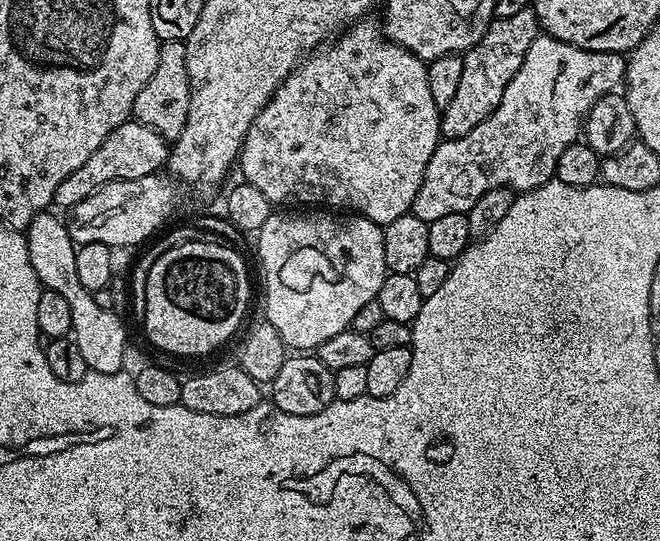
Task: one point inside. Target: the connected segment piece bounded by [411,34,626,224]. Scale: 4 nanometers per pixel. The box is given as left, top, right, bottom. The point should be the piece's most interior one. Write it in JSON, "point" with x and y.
{"point":[517,146]}

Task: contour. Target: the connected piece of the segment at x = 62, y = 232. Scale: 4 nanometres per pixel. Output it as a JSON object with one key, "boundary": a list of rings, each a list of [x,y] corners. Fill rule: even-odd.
{"boundary":[[[52,210],[39,212],[30,222],[26,230],[26,246],[30,254],[30,266],[34,266],[34,274],[38,274],[44,288],[54,290],[54,294],[62,294],[70,306],[70,322],[72,331],[70,338],[78,342],[78,351],[86,361],[89,372],[98,374],[114,374],[125,367],[124,355],[128,352],[128,332],[120,321],[119,311],[102,310],[98,302],[94,302],[92,293],[78,282],[78,266],[74,263],[77,245],[73,244],[68,225],[63,219],[55,216]]]}

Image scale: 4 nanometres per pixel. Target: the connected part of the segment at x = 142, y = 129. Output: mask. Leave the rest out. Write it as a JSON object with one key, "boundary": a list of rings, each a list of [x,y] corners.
{"boundary":[[[130,118],[118,126],[118,130],[110,130],[106,142],[102,142],[102,146],[98,146],[98,150],[94,150],[94,154],[90,154],[90,158],[86,158],[86,162],[82,162],[74,174],[70,174],[70,178],[63,180],[62,186],[58,186],[56,191],[55,207],[71,210],[75,204],[82,202],[82,198],[90,198],[90,194],[115,180],[155,176],[167,165],[169,151],[169,141],[164,140],[162,134]]]}

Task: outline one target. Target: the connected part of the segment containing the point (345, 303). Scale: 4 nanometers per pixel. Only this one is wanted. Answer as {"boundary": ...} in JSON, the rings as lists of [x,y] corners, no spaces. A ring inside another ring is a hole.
{"boundary":[[[328,210],[273,211],[255,237],[256,252],[264,267],[263,315],[282,334],[285,345],[292,350],[315,350],[322,342],[351,328],[354,314],[375,300],[382,290],[384,277],[389,275],[386,258],[382,254],[384,230],[381,225],[364,216],[333,214]]]}

